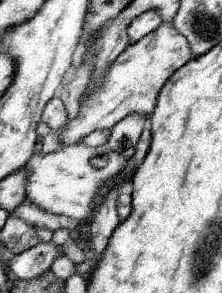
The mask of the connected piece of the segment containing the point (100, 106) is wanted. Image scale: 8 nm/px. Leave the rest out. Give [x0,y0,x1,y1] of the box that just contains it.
[61,22,192,145]

